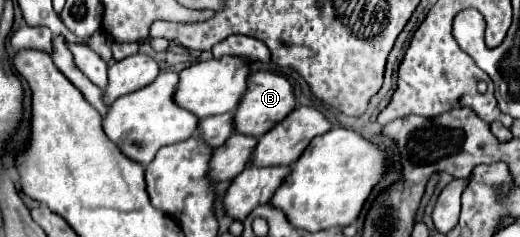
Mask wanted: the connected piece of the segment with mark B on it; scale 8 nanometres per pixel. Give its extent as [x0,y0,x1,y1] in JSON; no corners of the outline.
[234,71,296,137]

